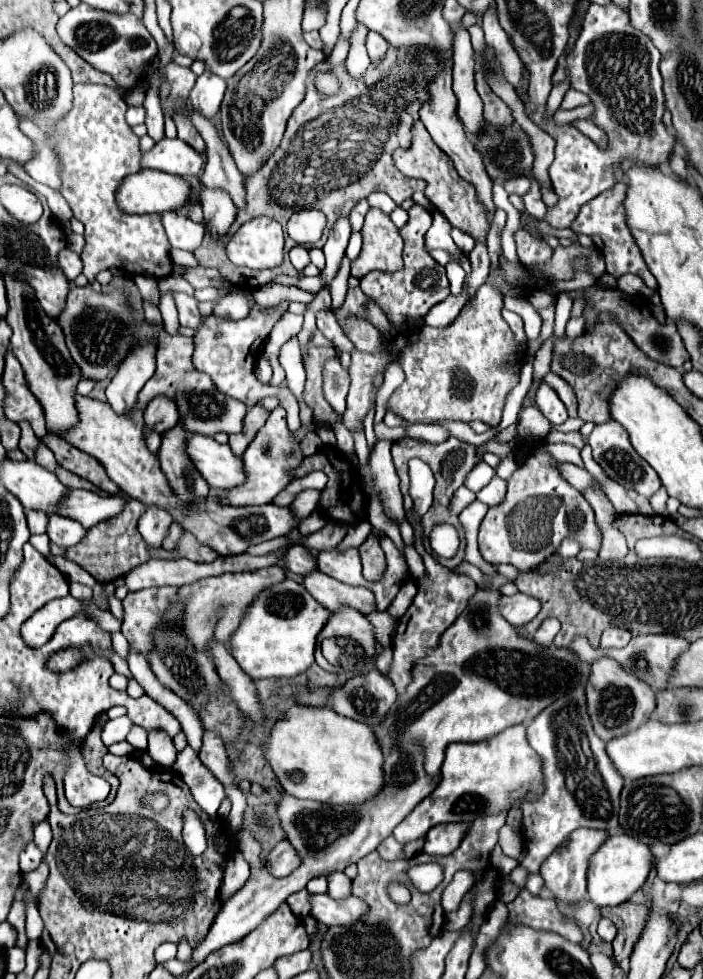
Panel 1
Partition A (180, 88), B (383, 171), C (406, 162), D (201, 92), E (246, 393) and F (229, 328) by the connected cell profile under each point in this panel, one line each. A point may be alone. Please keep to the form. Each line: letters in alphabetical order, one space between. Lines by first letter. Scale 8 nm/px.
A
B
C
D
E F

